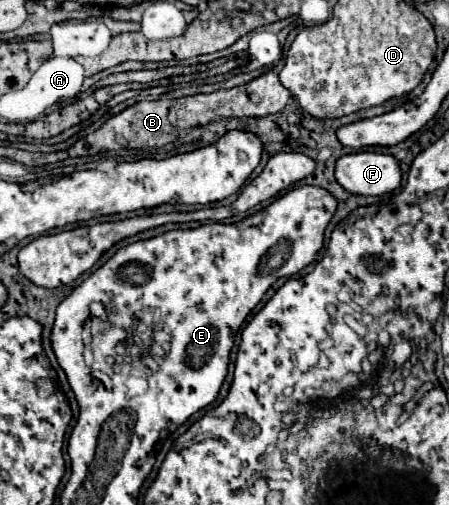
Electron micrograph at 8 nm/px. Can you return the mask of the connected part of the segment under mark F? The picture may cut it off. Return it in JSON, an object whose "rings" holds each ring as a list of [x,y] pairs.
{"rings":[[[361,151],[337,159],[335,179],[347,193],[385,195],[401,185],[401,169],[393,155]]]}

